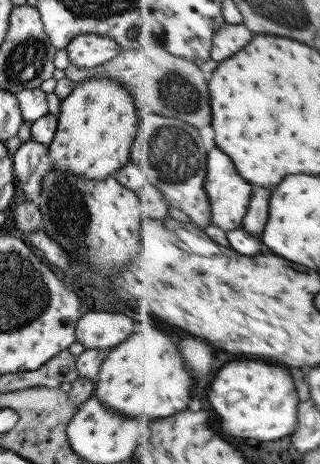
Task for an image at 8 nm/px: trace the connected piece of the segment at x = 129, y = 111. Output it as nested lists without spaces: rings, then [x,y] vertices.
[[[99,75],[80,81],[71,93],[61,100],[60,112],[57,115],[58,126],[53,141],[48,145],[53,169],[97,181],[113,176],[130,160],[130,149],[138,130],[137,107],[133,94],[119,80]]]

